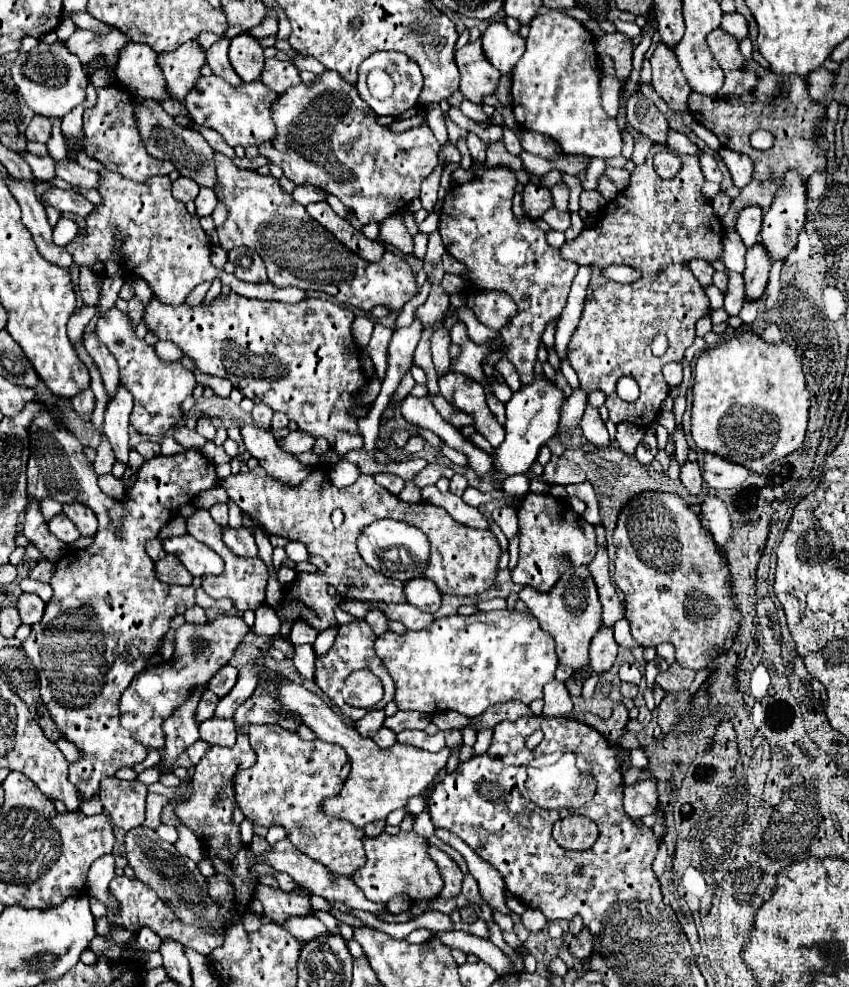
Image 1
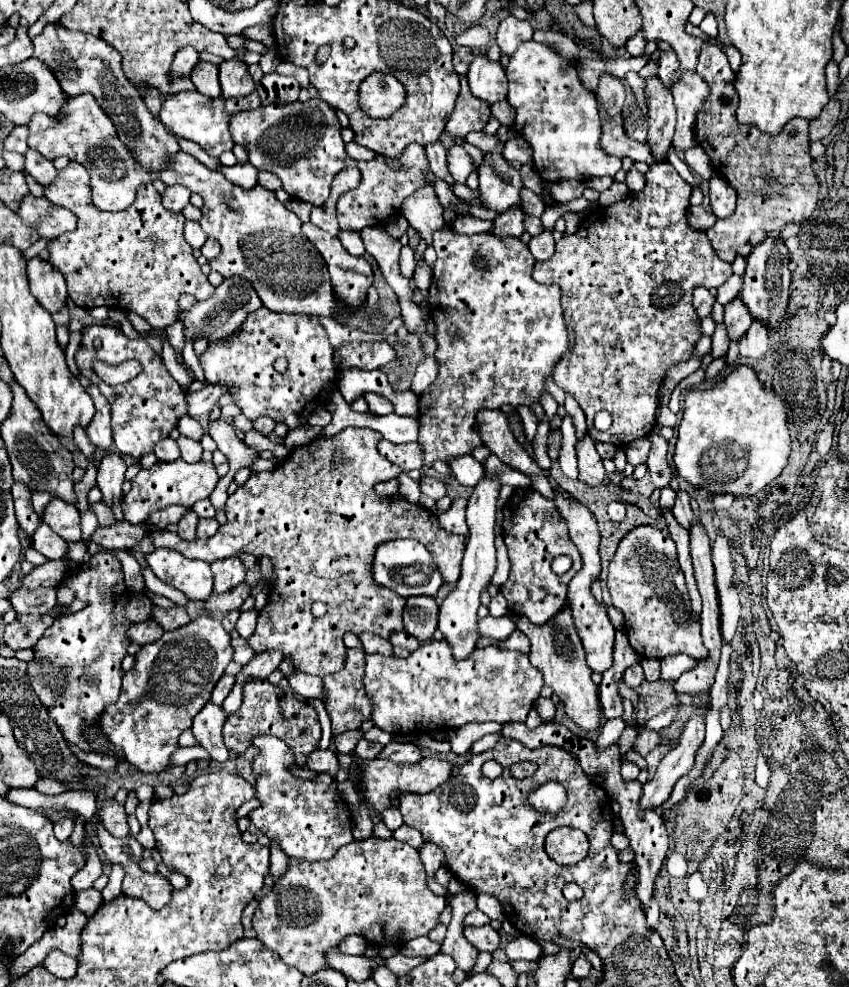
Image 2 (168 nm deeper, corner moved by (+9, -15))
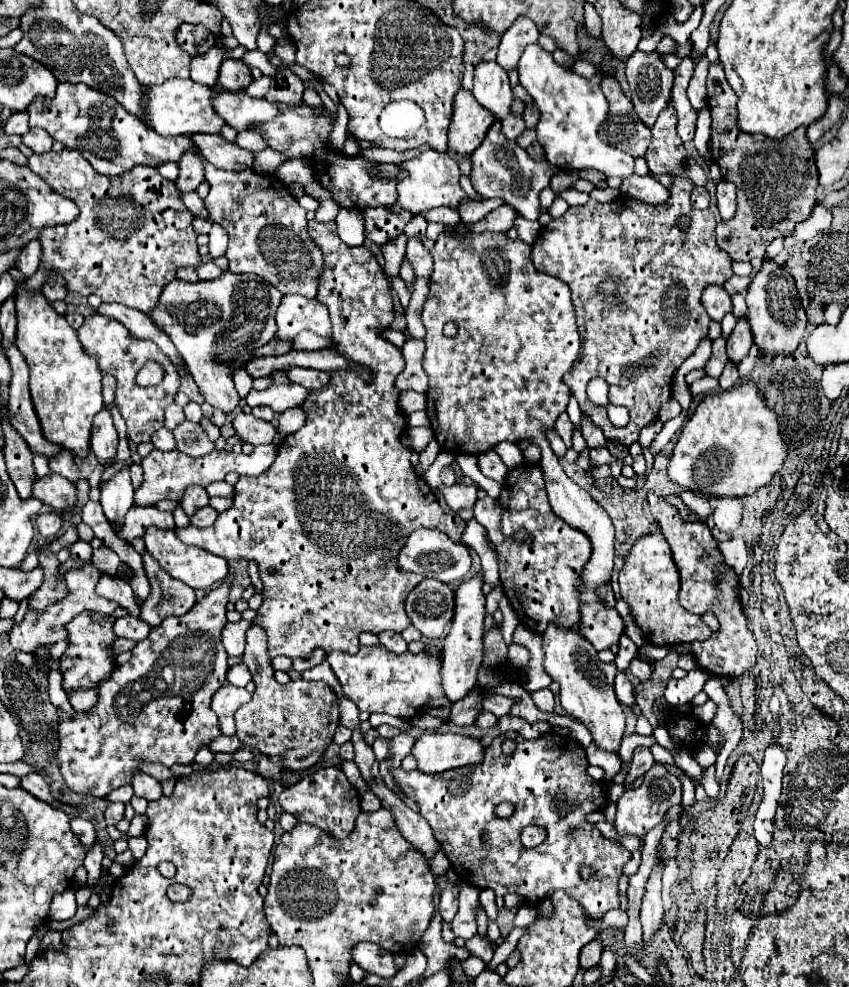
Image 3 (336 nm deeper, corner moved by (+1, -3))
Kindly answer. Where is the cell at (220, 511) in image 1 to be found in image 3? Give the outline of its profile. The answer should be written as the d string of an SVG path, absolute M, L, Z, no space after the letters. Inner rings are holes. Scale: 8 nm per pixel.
M211 506L199 508L199 510L191 516L191 524L193 524L193 526L197 526L197 528L211 526L215 520L217 520L217 512L215 512Z

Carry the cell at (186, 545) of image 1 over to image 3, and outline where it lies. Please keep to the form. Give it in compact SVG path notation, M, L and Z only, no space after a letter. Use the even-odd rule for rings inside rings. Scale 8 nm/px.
M149 526L143 534L143 540L145 540L145 546L147 546L147 552L161 564L161 568L173 576L175 580L181 580L185 582L187 586L191 588L201 588L201 590L209 590L213 586L217 586L229 572L227 568L227 560L221 558L221 556L215 556L211 552L205 552L203 548L197 548L197 546L189 546L185 542L181 542L175 534L175 528L169 528L169 530L161 530L161 528L155 528L155 526Z

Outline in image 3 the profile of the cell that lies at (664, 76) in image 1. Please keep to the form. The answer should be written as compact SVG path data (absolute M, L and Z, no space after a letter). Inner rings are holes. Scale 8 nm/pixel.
M669 104L657 118L653 126L653 140L647 148L645 160L651 176L671 174L671 176L683 176L689 178L695 186L705 186L707 176L703 168L689 158L681 138L677 136L677 112L673 104Z

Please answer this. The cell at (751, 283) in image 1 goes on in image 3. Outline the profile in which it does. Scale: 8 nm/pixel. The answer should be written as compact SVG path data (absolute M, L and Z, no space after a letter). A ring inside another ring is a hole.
M741 318L741 320L737 320L735 330L727 338L727 356L729 356L729 360L733 364L739 364L747 356L751 346L753 346L753 334L749 332L747 320Z

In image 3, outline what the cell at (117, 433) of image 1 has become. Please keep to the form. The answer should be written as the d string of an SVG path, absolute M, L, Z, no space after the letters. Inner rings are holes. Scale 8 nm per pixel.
M121 470L117 472L109 482L105 482L101 486L101 506L103 506L103 514L109 520L111 526L123 528L125 522L125 514L129 512L129 508L133 506L133 486L131 486L131 478L129 478L129 470Z

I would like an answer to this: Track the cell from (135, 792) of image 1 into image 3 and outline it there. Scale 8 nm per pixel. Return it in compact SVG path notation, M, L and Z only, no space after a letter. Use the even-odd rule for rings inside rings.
M109 804L105 810L105 822L107 824L117 824L119 820L123 820L123 812L125 812L125 804Z

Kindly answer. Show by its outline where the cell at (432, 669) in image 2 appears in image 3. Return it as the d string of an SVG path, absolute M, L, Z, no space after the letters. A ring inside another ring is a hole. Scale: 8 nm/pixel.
M361 646L357 654L329 652L327 662L337 676L345 696L365 712L385 712L399 718L413 718L423 712L427 698L441 698L441 658L437 648L427 648L433 652L401 656L389 652L385 646Z

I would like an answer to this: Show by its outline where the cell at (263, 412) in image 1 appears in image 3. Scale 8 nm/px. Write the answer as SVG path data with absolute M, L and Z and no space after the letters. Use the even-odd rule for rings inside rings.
M243 412L233 418L233 428L235 428L235 434L243 442L249 442L253 446L271 444L277 434L275 428L271 426L271 422L257 420L253 414L243 414Z

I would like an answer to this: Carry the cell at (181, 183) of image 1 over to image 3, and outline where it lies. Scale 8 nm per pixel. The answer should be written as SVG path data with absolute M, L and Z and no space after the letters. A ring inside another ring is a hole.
M197 148L193 152L187 152L185 156L181 156L181 160L179 160L181 174L175 180L177 190L179 192L191 192L191 190L195 190L205 180L203 166L205 166L205 162L203 162L201 152Z

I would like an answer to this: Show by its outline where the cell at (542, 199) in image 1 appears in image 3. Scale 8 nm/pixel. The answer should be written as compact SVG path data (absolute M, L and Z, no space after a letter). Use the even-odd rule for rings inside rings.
M507 204L491 210L485 218L479 222L471 224L471 232L481 234L481 232L507 232L513 226L513 220L517 218L517 212L509 208Z

